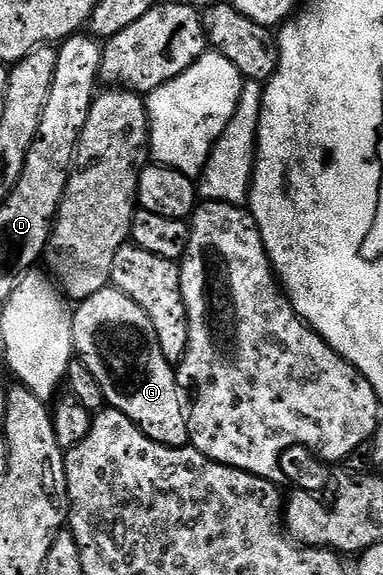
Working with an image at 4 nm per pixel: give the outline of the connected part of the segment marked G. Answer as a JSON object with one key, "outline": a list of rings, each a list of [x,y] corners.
{"outline":[[[113,285],[105,287],[104,289],[100,289],[100,293],[92,293],[92,297],[88,297],[87,299],[81,300],[73,308],[73,317],[74,317],[74,328],[72,329],[72,337],[74,338],[74,352],[73,354],[76,356],[77,362],[82,363],[87,369],[88,373],[92,373],[92,377],[96,377],[96,385],[100,385],[100,389],[102,390],[102,398],[105,400],[109,406],[114,407],[119,411],[120,413],[124,413],[125,415],[130,418],[130,420],[141,429],[144,434],[146,434],[148,437],[152,437],[152,441],[156,441],[157,443],[163,443],[164,445],[168,445],[169,447],[185,447],[190,442],[190,434],[188,433],[188,425],[186,424],[186,420],[188,418],[187,412],[184,410],[184,403],[182,407],[182,399],[180,396],[178,396],[178,383],[180,384],[179,376],[176,374],[175,368],[169,363],[169,361],[166,360],[164,357],[164,353],[160,349],[160,345],[158,344],[158,334],[156,333],[156,329],[152,325],[152,321],[148,317],[148,313],[144,313],[144,309],[140,309],[140,305],[136,305],[136,301],[132,301],[132,297],[128,297],[124,294],[120,288],[115,287]]]}

